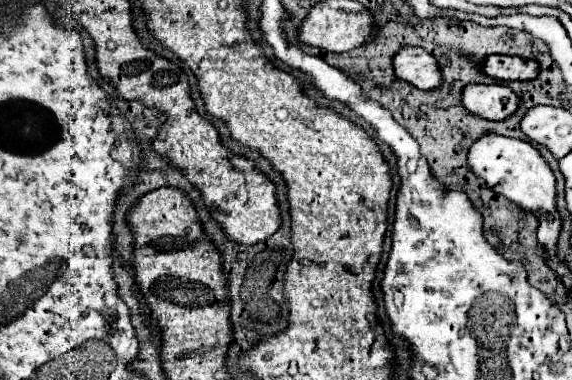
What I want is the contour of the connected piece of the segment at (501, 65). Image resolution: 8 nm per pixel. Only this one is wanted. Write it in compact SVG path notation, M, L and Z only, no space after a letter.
M491 55L485 59L483 71L499 81L531 81L539 75L539 63L535 63L533 59Z

